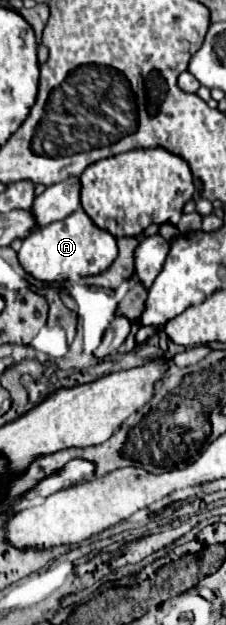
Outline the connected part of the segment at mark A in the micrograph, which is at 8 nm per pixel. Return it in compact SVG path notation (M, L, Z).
M79 209L61 221L41 227L39 231L35 231L35 235L29 235L21 243L17 255L23 269L29 275L33 275L39 281L53 283L53 281L63 281L63 279L79 279L85 275L97 275L105 271L117 257L117 243L109 231L103 231L101 227L97 227L91 221L91 217L83 209Z

